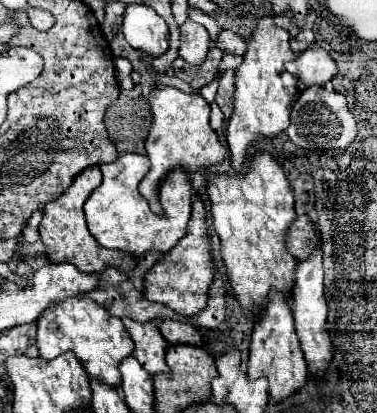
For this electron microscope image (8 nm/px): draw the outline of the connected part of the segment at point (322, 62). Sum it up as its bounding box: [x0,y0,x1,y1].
[286,48,338,88]

